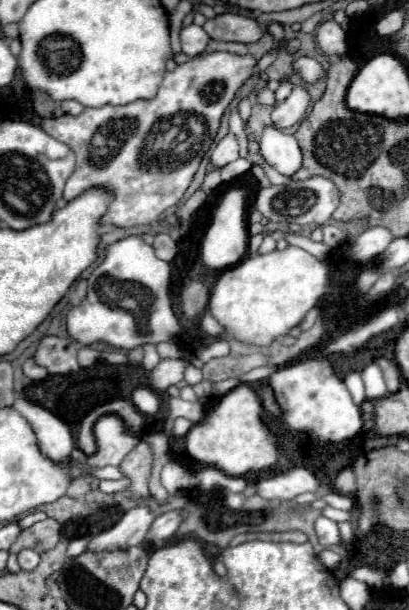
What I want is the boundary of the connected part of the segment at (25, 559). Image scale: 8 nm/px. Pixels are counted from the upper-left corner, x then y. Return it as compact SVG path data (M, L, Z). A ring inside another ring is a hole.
M23 549L17 555L17 559L19 559L19 565L21 565L23 571L31 571L31 569L35 569L39 565L39 553L35 553L33 549Z

